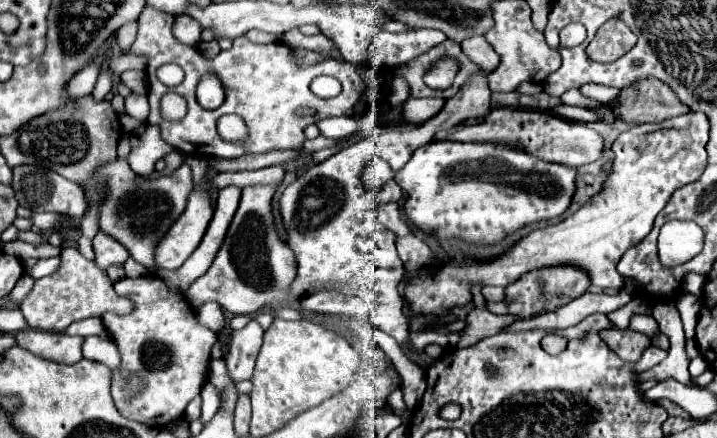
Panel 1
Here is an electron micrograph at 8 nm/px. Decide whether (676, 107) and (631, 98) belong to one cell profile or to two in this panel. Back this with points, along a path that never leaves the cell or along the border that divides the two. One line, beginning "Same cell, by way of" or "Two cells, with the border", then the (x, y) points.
Same cell, by way of (629, 106)

